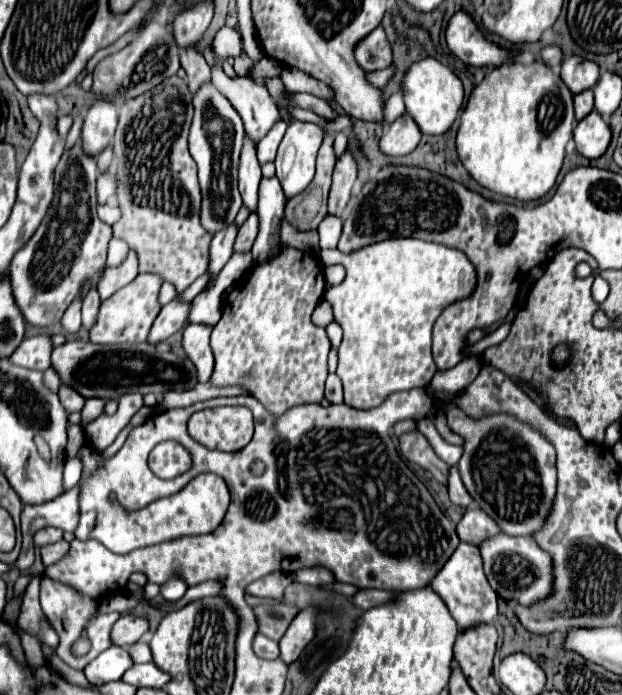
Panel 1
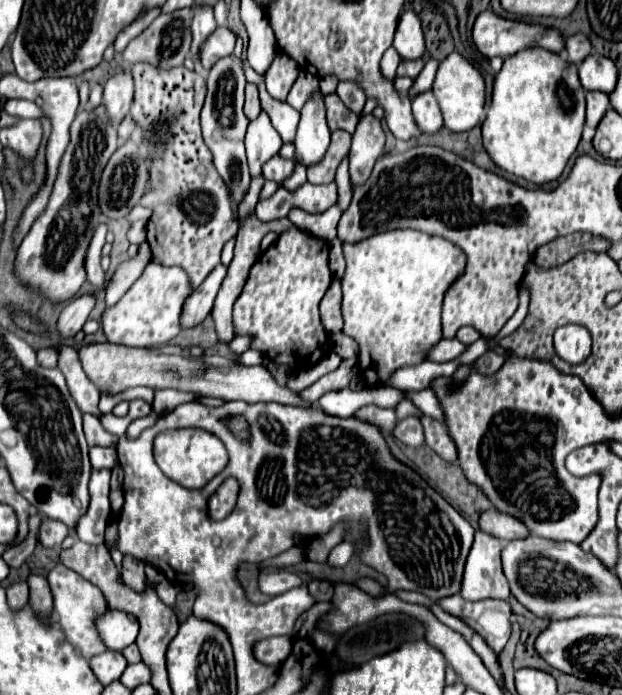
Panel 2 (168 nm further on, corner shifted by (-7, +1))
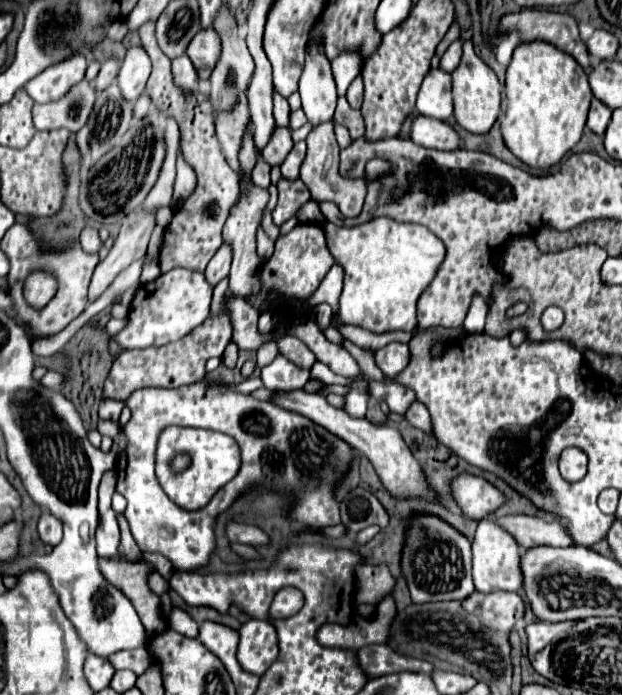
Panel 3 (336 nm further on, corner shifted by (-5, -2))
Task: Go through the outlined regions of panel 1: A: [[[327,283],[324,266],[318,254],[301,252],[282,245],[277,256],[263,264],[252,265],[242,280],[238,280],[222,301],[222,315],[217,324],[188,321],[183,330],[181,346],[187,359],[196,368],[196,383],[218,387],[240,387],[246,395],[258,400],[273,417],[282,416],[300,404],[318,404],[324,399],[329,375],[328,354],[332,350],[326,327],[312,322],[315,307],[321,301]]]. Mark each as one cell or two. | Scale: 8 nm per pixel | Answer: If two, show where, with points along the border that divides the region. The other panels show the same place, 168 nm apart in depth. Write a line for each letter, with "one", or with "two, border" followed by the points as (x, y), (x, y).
A: two, border (214, 325), (209, 333), (213, 366), (208, 382)

